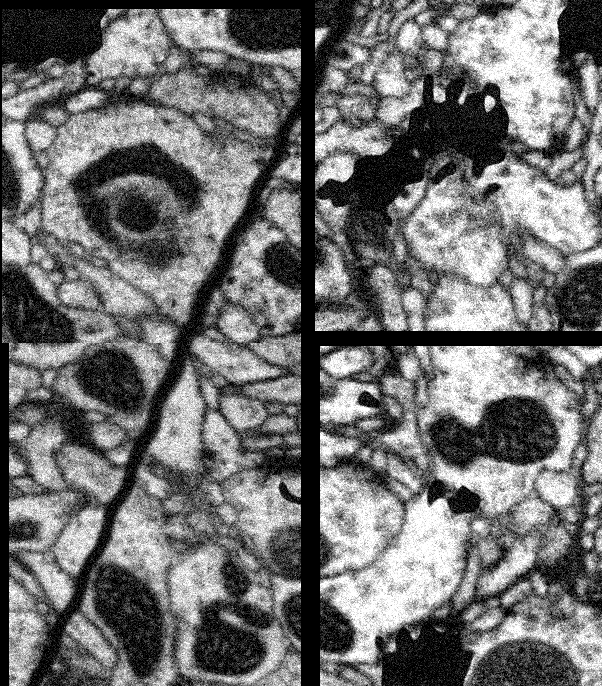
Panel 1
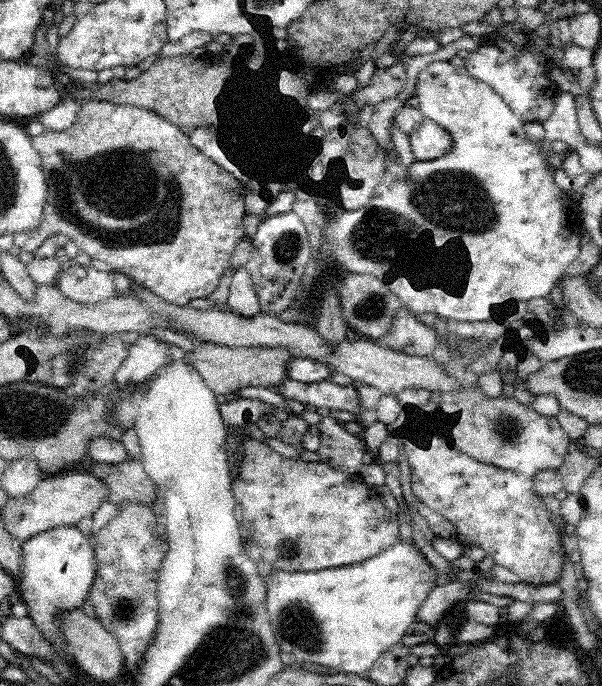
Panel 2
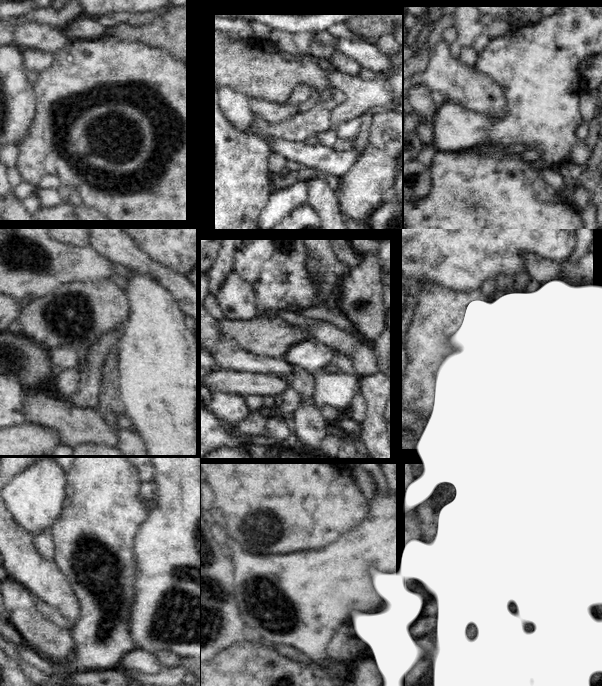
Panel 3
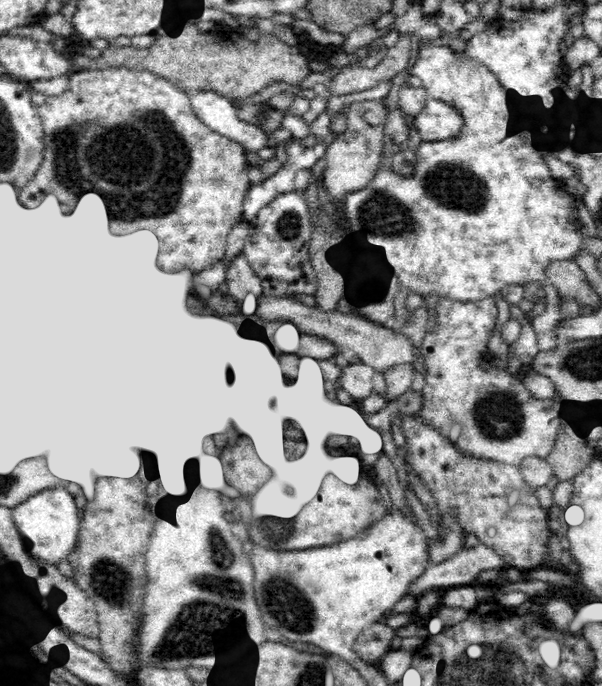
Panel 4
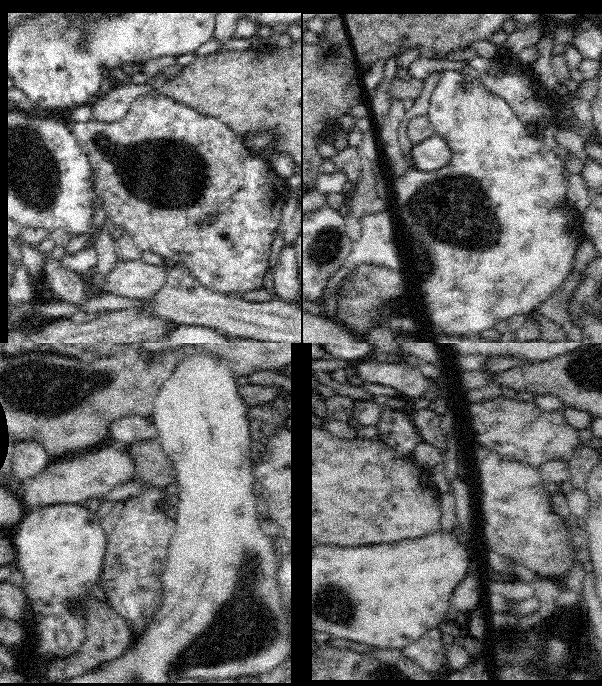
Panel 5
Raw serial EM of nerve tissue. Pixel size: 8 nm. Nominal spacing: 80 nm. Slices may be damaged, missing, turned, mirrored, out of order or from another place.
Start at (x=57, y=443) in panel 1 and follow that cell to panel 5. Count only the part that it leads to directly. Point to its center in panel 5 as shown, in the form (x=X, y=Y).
(x=28, y=460)

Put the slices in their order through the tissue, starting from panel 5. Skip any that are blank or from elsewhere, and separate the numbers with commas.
5, 2, 4, 3, 1

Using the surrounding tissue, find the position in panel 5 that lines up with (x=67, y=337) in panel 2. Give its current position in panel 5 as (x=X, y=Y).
(x=105, y=327)

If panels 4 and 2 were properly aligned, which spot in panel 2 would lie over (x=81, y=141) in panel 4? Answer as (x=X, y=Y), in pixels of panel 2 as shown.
(x=79, y=174)

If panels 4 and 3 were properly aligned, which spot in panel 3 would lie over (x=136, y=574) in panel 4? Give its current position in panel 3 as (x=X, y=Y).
(x=119, y=560)

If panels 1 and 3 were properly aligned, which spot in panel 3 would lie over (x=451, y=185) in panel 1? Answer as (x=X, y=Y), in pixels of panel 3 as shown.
(x=458, y=197)

